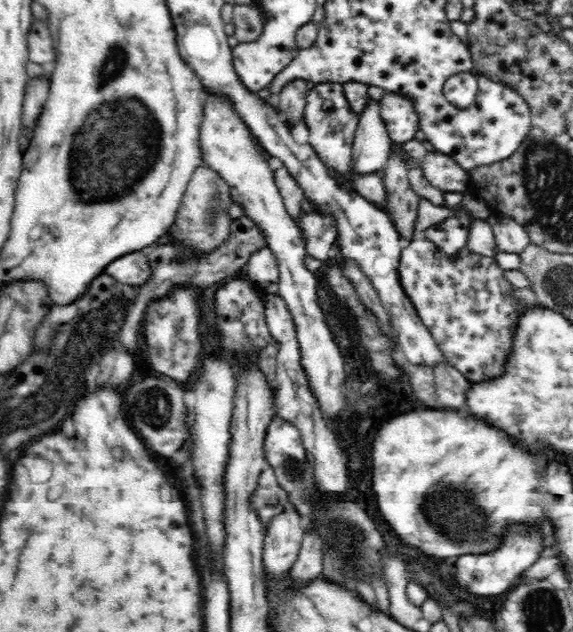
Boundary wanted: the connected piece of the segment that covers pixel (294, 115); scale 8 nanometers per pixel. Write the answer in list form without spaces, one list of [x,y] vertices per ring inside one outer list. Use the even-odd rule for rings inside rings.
[[[294,79],[277,93],[276,104],[289,125],[295,127],[299,121],[305,120],[306,97],[309,92],[304,79]]]

